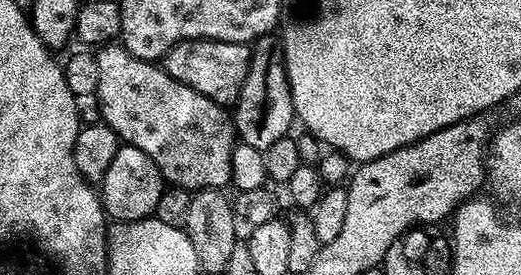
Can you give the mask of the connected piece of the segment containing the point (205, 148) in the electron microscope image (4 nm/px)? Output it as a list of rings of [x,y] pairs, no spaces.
[[[107,44],[97,51],[100,64],[100,84],[96,95],[101,121],[117,132],[127,146],[140,148],[169,185],[195,192],[202,189],[219,189],[231,185],[232,152],[236,145],[236,131],[227,107],[208,96],[180,84],[158,62],[145,62],[121,44]]]

